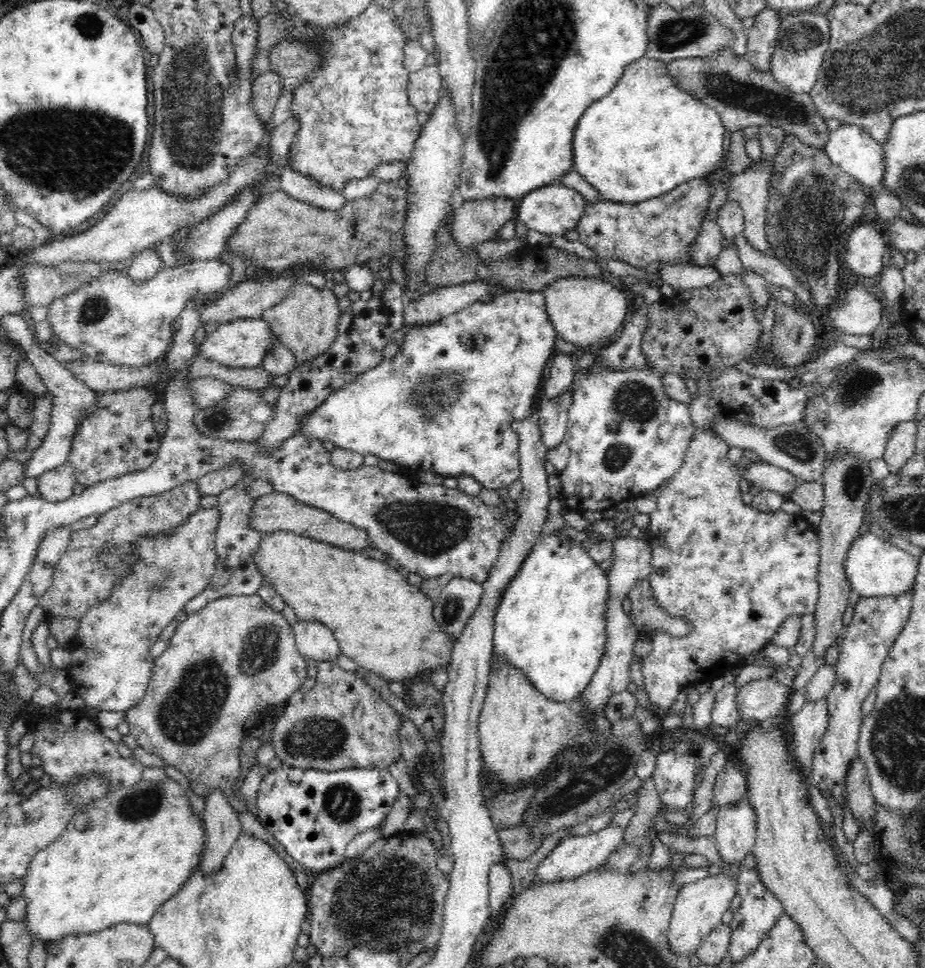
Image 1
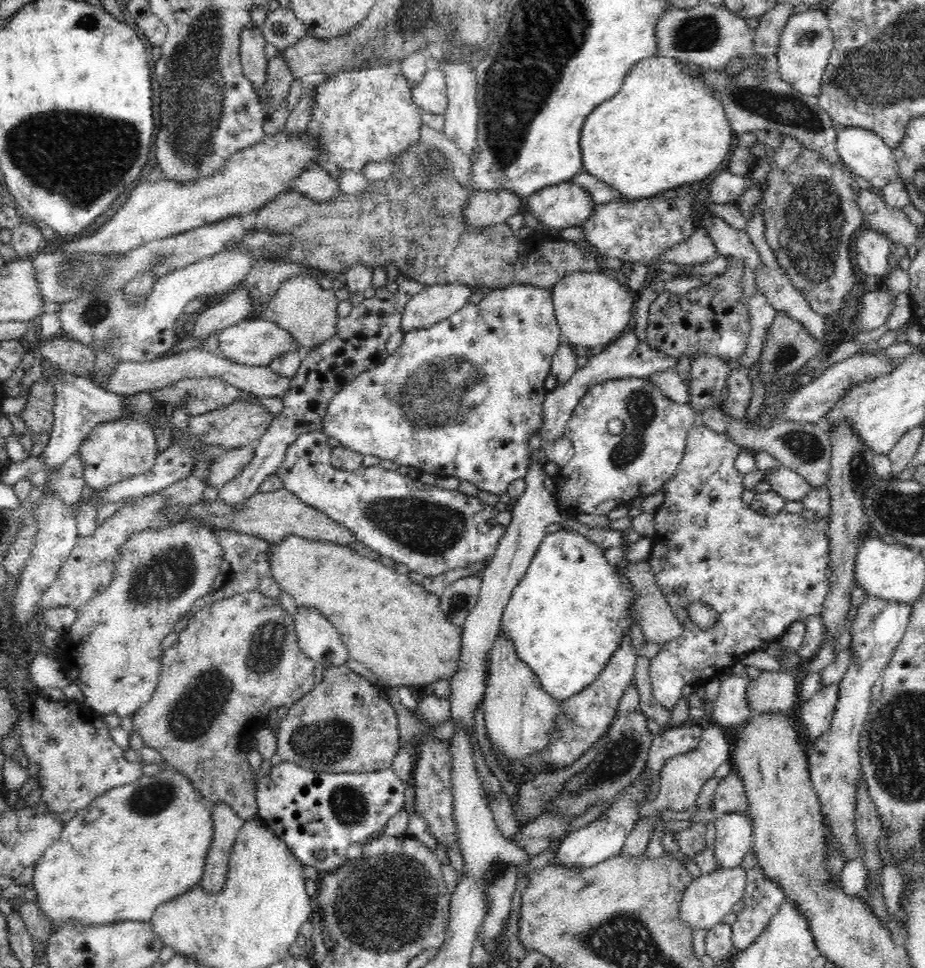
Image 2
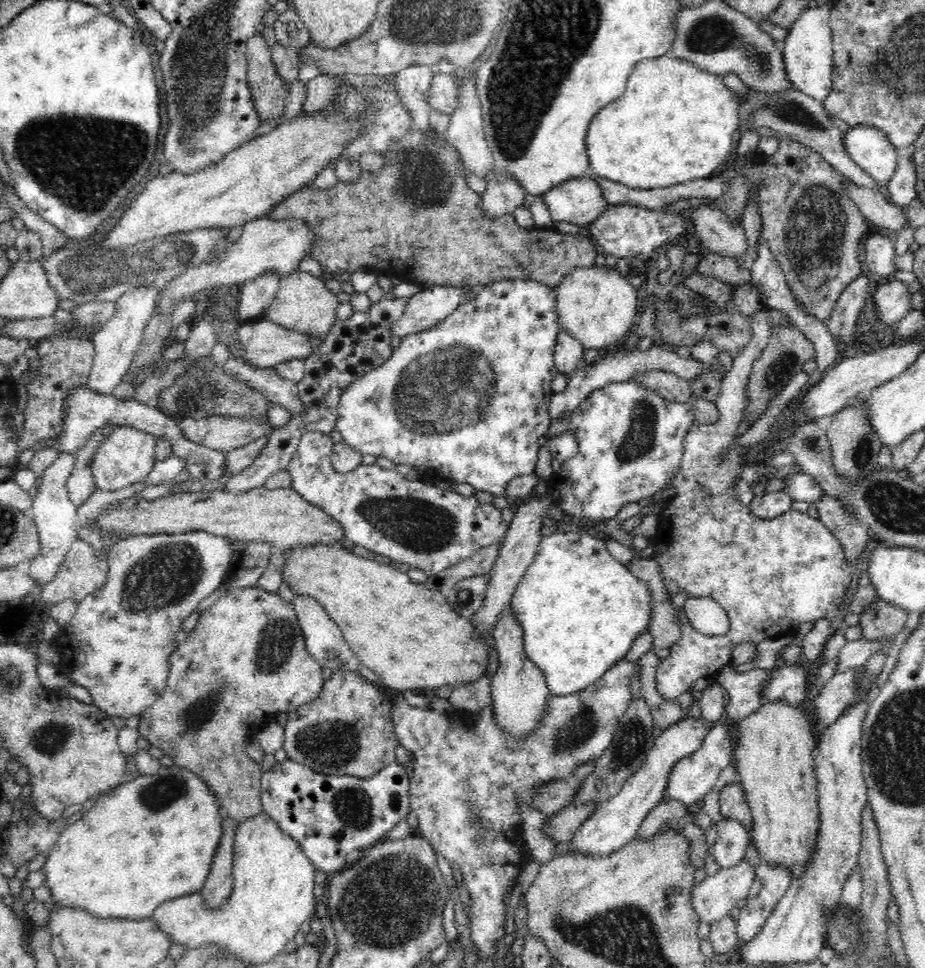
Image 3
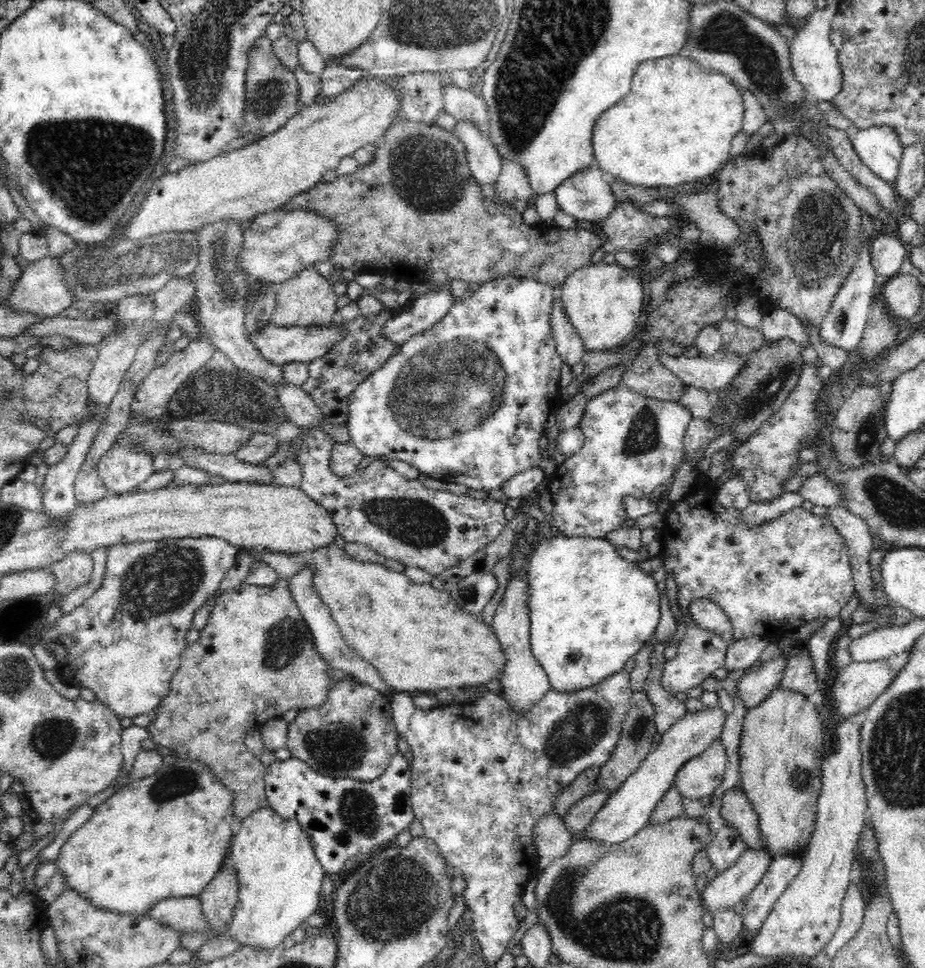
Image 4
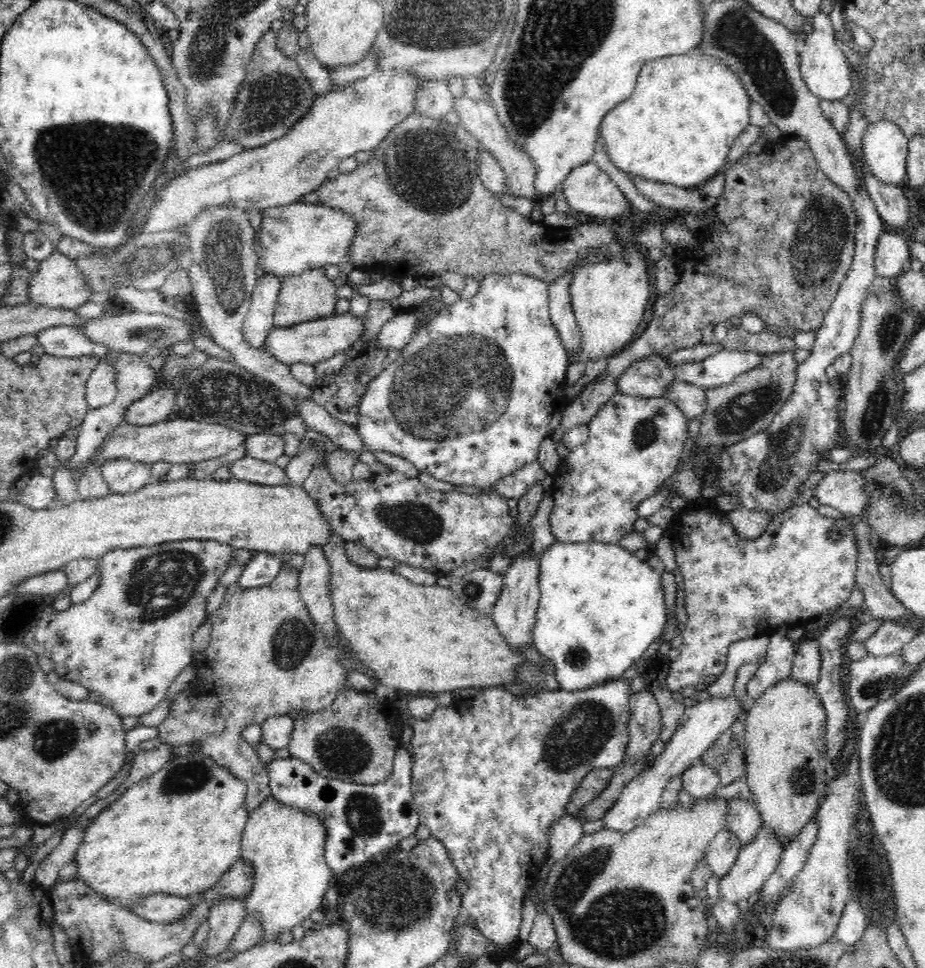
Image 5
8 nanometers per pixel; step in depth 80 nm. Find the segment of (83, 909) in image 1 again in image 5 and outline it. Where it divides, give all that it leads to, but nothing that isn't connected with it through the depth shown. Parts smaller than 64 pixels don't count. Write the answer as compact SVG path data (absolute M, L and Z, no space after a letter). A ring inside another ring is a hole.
M189 754L183 757L175 756L172 761L169 761L153 774L142 780L132 784L116 800L112 802L108 808L104 808L102 812L96 815L85 828L81 845L77 848L77 853L74 854L73 862L77 866L77 879L85 882L94 892L100 897L112 902L117 902L122 906L134 906L138 900L148 898L150 894L174 894L183 897L195 898L200 896L206 890L212 888L221 879L221 876L241 858L241 838L244 834L244 827L248 820L249 811L246 811L246 783L239 778L236 778L227 769L227 766L220 766L214 762L213 758L205 754Z

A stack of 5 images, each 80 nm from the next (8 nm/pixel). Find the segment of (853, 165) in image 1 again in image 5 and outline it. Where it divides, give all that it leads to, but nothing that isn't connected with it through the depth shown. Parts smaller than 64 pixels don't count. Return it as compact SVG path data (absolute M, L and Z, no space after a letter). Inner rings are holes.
M878 120L868 125L862 137L862 152L870 172L884 184L902 184L906 180L909 139L893 122Z

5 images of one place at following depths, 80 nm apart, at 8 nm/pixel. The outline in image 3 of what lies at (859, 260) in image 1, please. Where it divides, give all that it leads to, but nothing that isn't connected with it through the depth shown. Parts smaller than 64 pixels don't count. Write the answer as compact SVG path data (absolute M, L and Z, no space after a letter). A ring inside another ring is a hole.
M870 235L863 239L862 262L871 274L875 273L885 280L897 270L894 258L897 257L895 243L882 235Z

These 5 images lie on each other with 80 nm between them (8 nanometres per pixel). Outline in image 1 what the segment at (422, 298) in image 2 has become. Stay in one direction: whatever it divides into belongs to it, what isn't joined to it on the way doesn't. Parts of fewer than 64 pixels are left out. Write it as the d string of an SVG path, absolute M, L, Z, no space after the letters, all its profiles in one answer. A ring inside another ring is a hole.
M472 281L456 286L441 287L436 291L420 296L418 300L405 306L405 325L425 327L432 325L442 318L480 301L492 290L488 281Z

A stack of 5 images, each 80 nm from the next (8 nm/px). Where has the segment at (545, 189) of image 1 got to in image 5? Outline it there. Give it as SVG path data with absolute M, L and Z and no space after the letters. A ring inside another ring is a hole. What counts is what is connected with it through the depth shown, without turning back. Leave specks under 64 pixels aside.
M587 161L586 164L574 168L565 182L561 183L562 194L566 199L572 215L579 217L583 221L584 216L592 217L596 220L599 218L605 221L615 221L626 214L626 212L633 212L630 202L625 198L620 188L616 183L610 180L608 174L601 170L596 163Z

